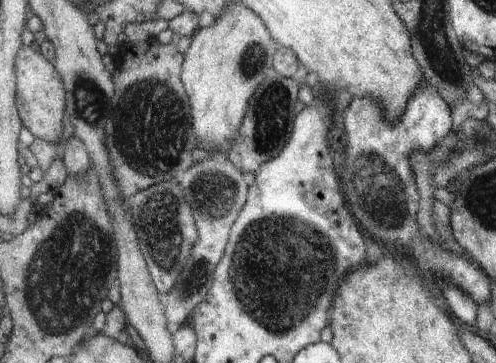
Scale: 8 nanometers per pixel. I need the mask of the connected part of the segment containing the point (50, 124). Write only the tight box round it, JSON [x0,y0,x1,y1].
[18,45,68,143]

